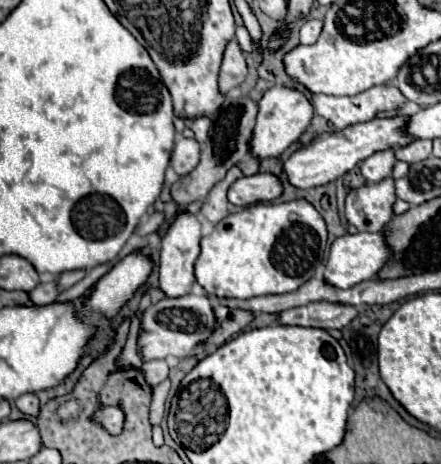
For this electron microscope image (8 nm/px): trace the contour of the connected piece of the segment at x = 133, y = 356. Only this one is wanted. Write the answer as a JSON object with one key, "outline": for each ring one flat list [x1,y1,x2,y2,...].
{"outline":[[139,312,131,318,130,330,126,345,120,353,120,357,116,359,116,369,138,369,142,365,142,359,137,351,137,336,139,331]]}

